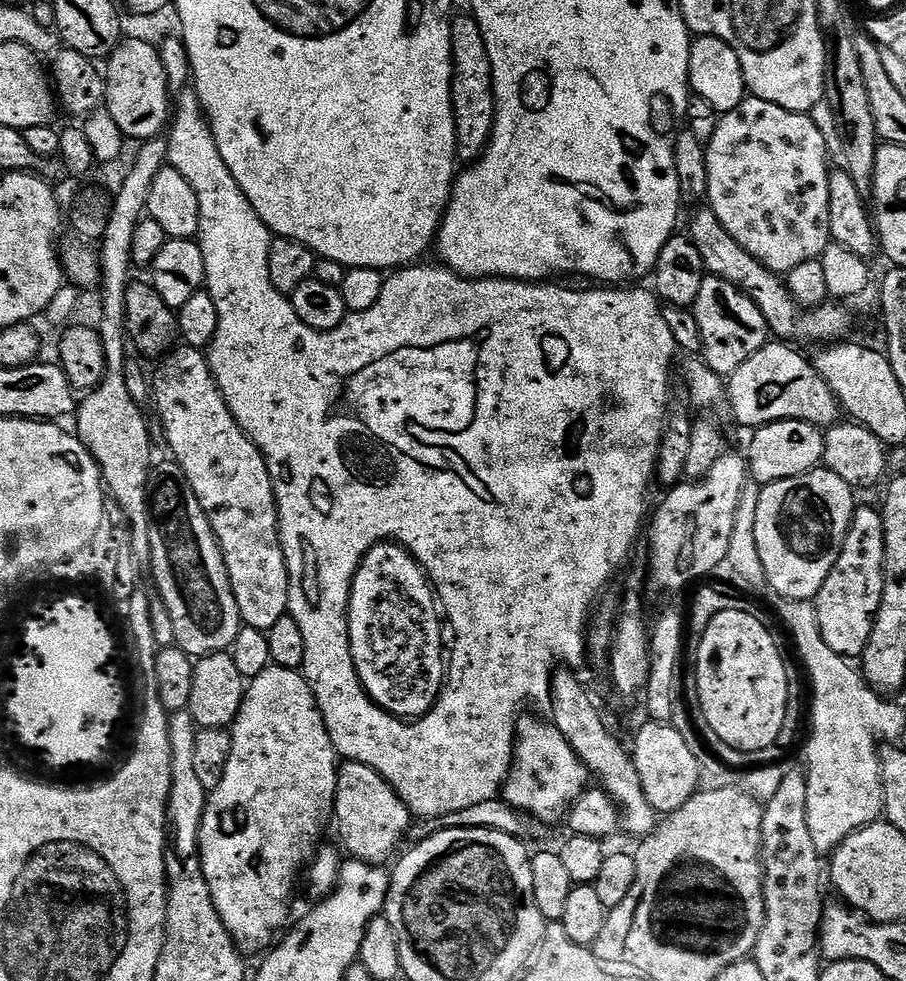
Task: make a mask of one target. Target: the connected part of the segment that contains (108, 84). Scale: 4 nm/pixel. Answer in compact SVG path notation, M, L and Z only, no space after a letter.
M121 39L120 45L112 51L106 61L104 76L104 104L110 118L118 124L121 134L129 141L143 142L161 135L170 124L170 89L166 82L166 70L162 66L159 47L144 40Z

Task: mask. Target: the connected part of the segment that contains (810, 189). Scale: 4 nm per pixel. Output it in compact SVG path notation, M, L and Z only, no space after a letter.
M746 98L737 108L721 115L718 130L714 130L714 138L706 141L706 147L708 149L706 154L707 207L711 208L713 214L718 218L718 222L722 222L722 226L726 226L730 238L734 238L734 242L738 242L738 246L742 246L742 250L746 250L746 254L758 258L758 262L762 266L766 266L771 272L777 274L787 274L790 270L794 270L794 266L802 266L802 262L820 259L820 255L832 243L832 235L830 234L830 178L828 177L830 157L826 150L826 142L822 139L822 133L818 130L818 126L814 126L811 115L782 110L782 106L774 106L774 102Z

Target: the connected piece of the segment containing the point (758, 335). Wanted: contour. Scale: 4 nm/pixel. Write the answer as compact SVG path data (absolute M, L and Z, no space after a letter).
M705 275L702 290L698 290L694 311L704 343L703 363L707 364L708 371L718 373L721 378L734 375L748 358L769 343L768 323L766 318L762 318L762 310L758 310L758 306L746 293L722 278Z

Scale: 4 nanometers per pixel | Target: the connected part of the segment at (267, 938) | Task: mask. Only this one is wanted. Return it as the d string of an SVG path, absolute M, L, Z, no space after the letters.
M269 666L257 677L252 678L244 689L242 710L238 714L238 718L232 723L230 731L232 733L230 762L226 762L226 774L222 778L222 782L218 782L218 786L214 791L208 794L208 801L202 814L198 855L202 866L202 874L206 874L206 886L210 886L210 894L214 898L214 910L218 910L218 918L222 918L226 930L232 935L237 952L251 958L255 952L260 952L259 954L267 953L289 923L288 907L292 904L292 891L296 888L296 879L299 876L301 879L302 873L311 865L313 856L316 855L322 844L320 835L324 832L324 823L327 820L329 823L334 816L338 757L336 747L330 742L330 734L326 730L326 722L318 710L316 699L308 685L308 679L304 677L303 671L295 668Z

